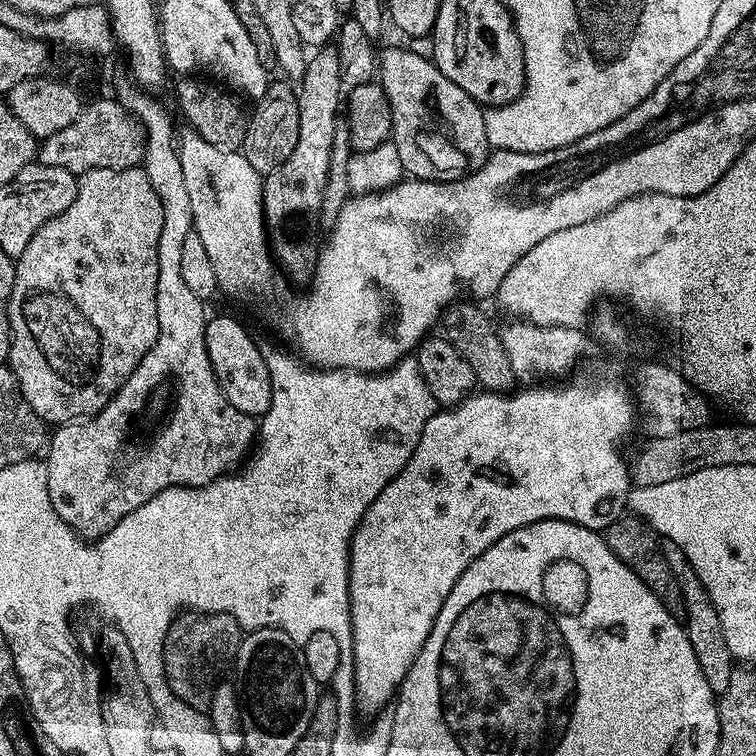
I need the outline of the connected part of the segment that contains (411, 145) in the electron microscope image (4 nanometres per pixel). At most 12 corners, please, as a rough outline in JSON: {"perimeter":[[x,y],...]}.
{"perimeter":[[388,48],[378,83],[409,177],[463,180],[485,109],[427,55]]}

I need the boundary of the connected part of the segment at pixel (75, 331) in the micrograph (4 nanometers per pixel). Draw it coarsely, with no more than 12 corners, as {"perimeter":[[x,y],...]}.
{"perimeter":[[79,173],[15,257],[7,367],[45,425],[158,338],[162,202]]}

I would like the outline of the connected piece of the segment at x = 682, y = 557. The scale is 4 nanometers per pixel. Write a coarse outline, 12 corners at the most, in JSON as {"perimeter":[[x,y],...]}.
{"perimeter":[[682,546],[660,549],[682,590],[682,623],[694,658],[717,694],[734,661],[718,610]]}

